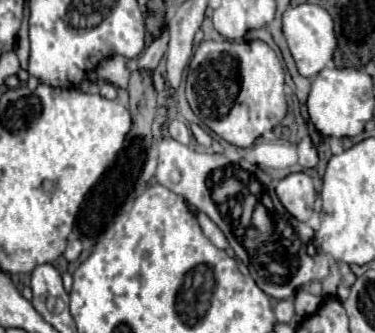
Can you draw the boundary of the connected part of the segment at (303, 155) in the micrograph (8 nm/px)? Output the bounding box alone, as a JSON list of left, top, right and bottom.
[298,137,318,169]

